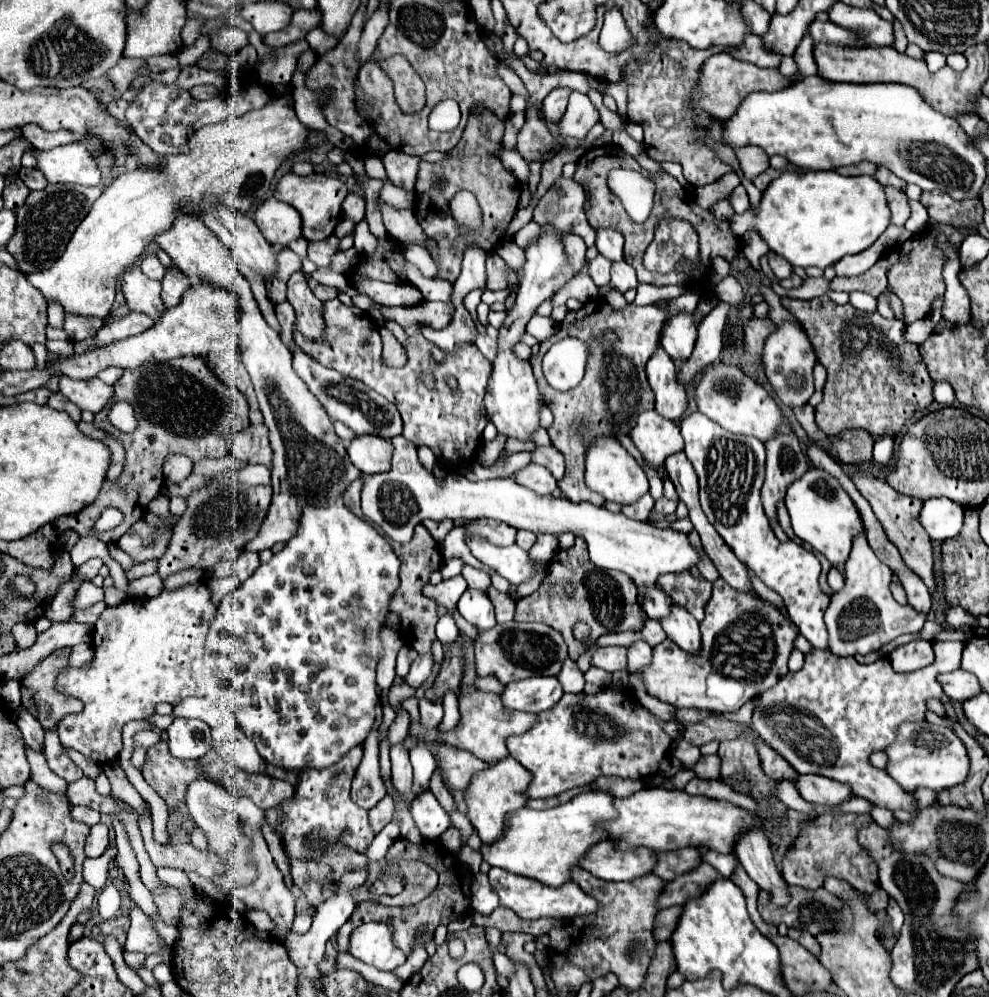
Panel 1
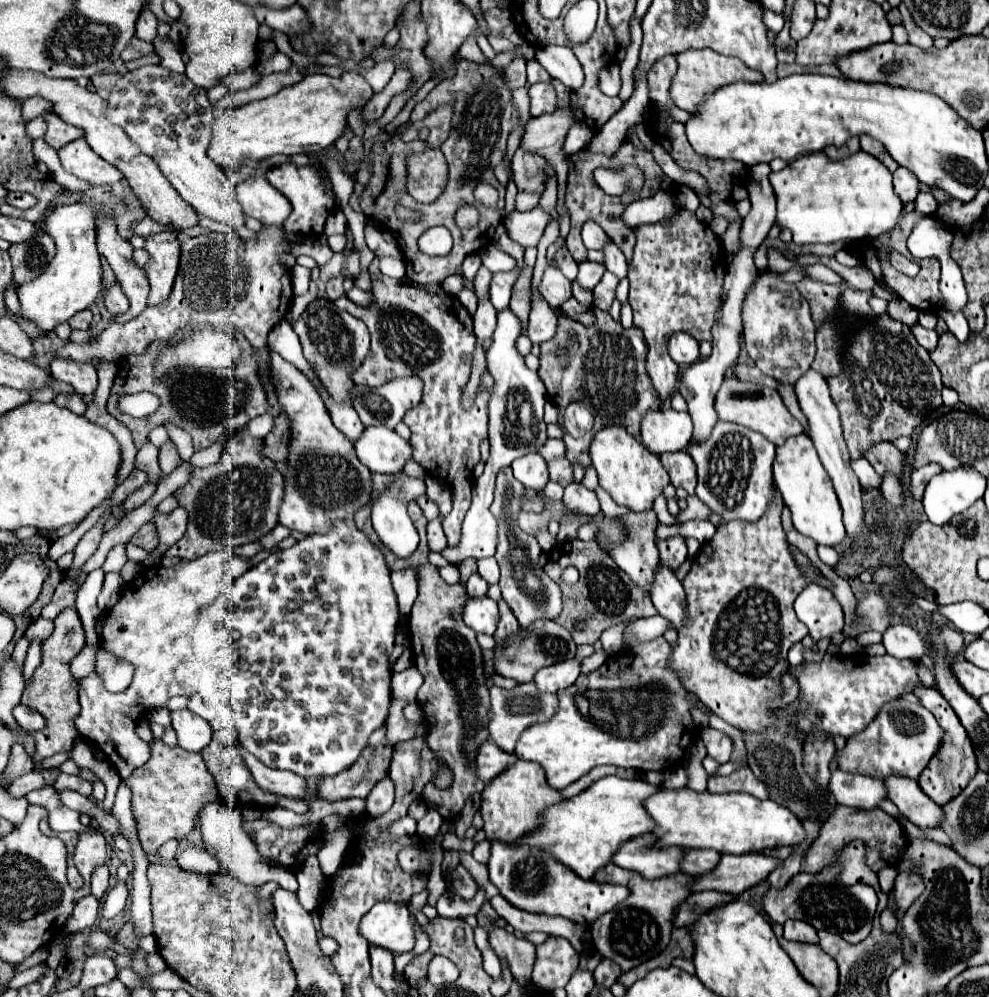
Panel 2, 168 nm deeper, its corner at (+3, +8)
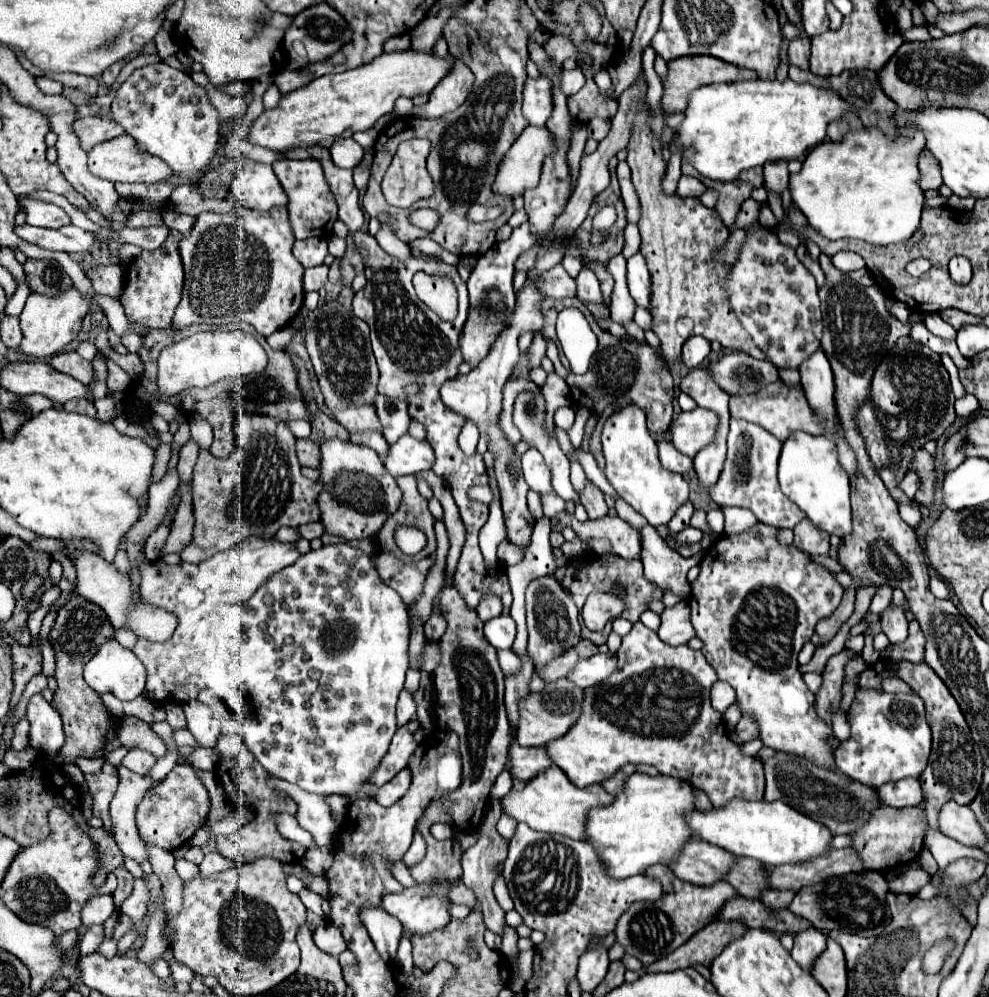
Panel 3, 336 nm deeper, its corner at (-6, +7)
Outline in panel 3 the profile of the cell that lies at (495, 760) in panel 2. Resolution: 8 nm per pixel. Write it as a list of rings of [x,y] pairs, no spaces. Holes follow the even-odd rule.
[[[512,743],[508,753],[510,761],[506,765],[506,771],[510,771],[522,781],[530,781],[530,777],[536,777],[536,773],[542,773],[544,769],[554,765],[544,747],[522,747]]]

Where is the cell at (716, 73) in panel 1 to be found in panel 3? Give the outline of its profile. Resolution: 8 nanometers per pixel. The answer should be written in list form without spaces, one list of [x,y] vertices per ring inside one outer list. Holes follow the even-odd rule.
[[[690,55],[690,57],[678,57],[668,61],[668,75],[662,81],[664,87],[664,95],[662,95],[662,111],[664,113],[680,113],[686,109],[688,105],[688,95],[690,91],[702,87],[702,85],[710,85],[710,83],[732,83],[732,81],[742,81],[742,79],[756,79],[756,73],[750,69],[742,69],[730,63],[724,63],[716,57],[710,55]]]

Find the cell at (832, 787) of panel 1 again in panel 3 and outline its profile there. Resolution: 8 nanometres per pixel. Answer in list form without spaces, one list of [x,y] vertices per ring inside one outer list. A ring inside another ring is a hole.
[[[908,777],[908,779],[900,779],[896,783],[882,785],[878,789],[878,797],[880,797],[882,805],[888,805],[888,807],[912,807],[912,805],[920,805],[924,801],[922,785],[916,777]]]

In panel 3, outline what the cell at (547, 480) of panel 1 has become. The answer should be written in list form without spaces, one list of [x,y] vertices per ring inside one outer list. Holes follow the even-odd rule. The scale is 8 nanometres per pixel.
[[[530,449],[522,455],[522,471],[524,471],[524,479],[532,491],[536,491],[536,493],[552,491],[550,471],[544,463],[544,457],[540,457],[540,453],[536,449]]]

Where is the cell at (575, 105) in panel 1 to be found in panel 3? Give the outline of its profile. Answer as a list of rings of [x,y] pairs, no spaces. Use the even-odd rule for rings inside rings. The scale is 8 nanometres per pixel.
[[[528,125],[522,135],[516,139],[512,149],[504,155],[504,161],[500,161],[500,171],[496,173],[496,181],[492,183],[492,191],[502,197],[518,197],[524,195],[524,191],[538,185],[540,179],[540,165],[546,155],[552,155],[556,151],[552,135],[546,127],[532,127]]]

